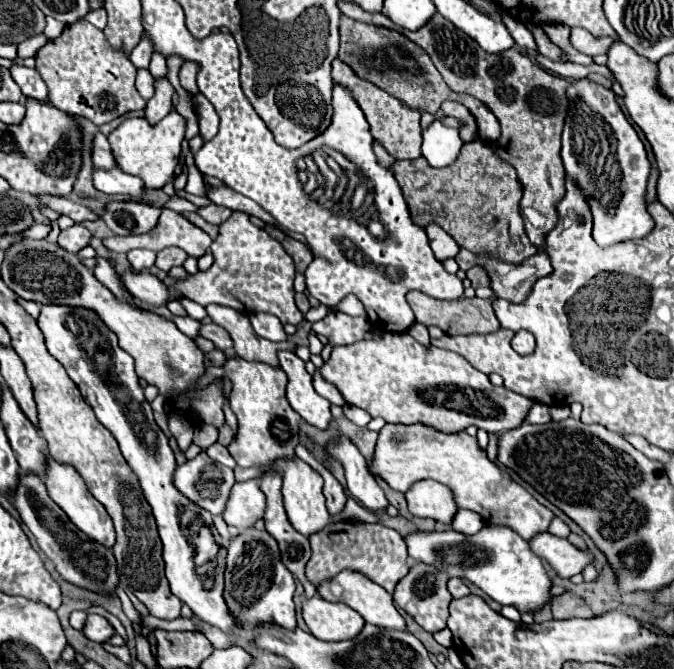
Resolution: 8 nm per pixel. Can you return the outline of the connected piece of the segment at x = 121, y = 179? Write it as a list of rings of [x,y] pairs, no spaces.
[[[120,168],[94,170],[94,186],[104,194],[124,194],[134,198],[142,198],[146,194],[144,182],[132,174],[122,172]]]

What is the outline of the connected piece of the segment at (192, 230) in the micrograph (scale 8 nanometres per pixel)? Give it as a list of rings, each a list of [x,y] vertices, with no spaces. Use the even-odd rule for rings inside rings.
[[[162,208],[162,214],[158,218],[156,230],[150,230],[148,234],[138,236],[112,236],[104,240],[104,246],[112,252],[128,252],[134,248],[146,248],[152,252],[160,252],[168,246],[178,246],[186,250],[190,256],[200,258],[210,248],[212,238],[192,224],[188,218],[184,218],[180,212],[174,212],[170,208]]]

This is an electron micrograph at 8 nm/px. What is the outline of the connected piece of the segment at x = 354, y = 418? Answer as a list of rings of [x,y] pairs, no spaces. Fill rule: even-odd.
[[[346,404],[342,410],[344,410],[346,418],[348,418],[350,422],[354,422],[356,426],[366,426],[366,424],[372,420],[372,418],[370,418],[370,414],[368,414],[366,410],[362,410],[362,408],[356,408],[356,406]]]

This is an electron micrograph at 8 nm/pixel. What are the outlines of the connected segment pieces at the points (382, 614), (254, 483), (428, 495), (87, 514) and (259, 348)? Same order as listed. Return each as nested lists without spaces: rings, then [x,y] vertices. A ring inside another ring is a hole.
[[[344,570],[340,572],[336,578],[332,580],[326,580],[320,584],[318,588],[318,594],[328,600],[328,602],[342,602],[342,604],[348,604],[350,608],[354,608],[356,612],[360,612],[360,616],[366,618],[366,622],[374,624],[374,626],[380,626],[380,628],[392,628],[392,630],[406,630],[406,620],[400,616],[400,612],[396,610],[394,606],[394,600],[392,600],[392,594],[388,594],[382,586],[378,586],[376,582],[368,580],[366,576],[362,576],[360,572],[350,572],[350,570]],[[334,584],[340,588],[338,594],[334,594]]]
[[[258,480],[236,482],[222,516],[226,524],[232,524],[236,528],[250,528],[264,516],[264,506],[266,498],[258,486]]]
[[[432,480],[416,482],[406,492],[406,500],[408,500],[408,510],[414,516],[440,520],[446,524],[452,522],[452,516],[458,510],[454,504],[452,492],[444,484],[438,484]]]
[[[48,456],[48,474],[46,474],[46,488],[50,498],[66,512],[66,516],[92,540],[100,542],[102,546],[112,548],[114,546],[114,526],[112,526],[112,518],[108,518],[108,512],[104,510],[104,506],[88,492],[84,480],[80,478],[80,474],[76,474],[76,470],[68,464],[60,464],[56,460],[52,460]]]
[[[210,304],[210,306],[206,306],[206,312],[208,312],[208,316],[212,318],[214,324],[222,326],[230,334],[236,354],[240,358],[244,358],[244,360],[268,362],[272,366],[278,366],[276,352],[294,348],[294,342],[290,342],[290,340],[274,344],[274,342],[270,342],[266,338],[260,338],[252,330],[252,324],[250,324],[248,316],[234,310],[234,308],[220,306],[220,304]]]

